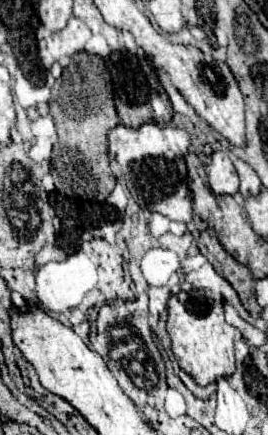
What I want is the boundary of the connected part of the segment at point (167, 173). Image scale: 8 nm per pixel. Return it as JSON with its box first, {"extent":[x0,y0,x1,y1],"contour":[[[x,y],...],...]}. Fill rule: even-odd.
{"extent":[108,123,192,223],"contour":[[[144,123],[138,129],[118,125],[108,133],[108,151],[116,157],[132,199],[146,211],[154,211],[182,223],[192,221],[192,197],[184,161],[190,145],[192,135],[186,129],[172,127],[172,123],[164,127]]]}

